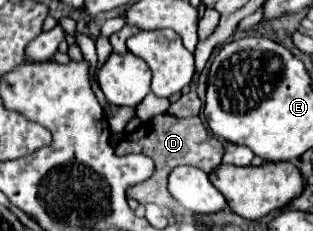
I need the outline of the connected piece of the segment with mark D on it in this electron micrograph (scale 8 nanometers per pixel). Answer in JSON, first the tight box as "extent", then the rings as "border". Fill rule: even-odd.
{"extent":[116,114,224,210],"border":[[[158,114],[154,116],[150,122],[144,122],[140,124],[134,132],[128,132],[122,142],[116,146],[116,154],[118,156],[124,156],[124,154],[144,154],[148,158],[154,160],[156,164],[156,170],[154,174],[140,182],[140,184],[134,184],[126,190],[126,194],[134,200],[138,200],[140,204],[156,204],[160,208],[168,208],[168,210],[174,210],[176,208],[176,200],[172,196],[168,196],[168,174],[176,168],[176,166],[182,166],[182,164],[188,164],[188,166],[196,166],[204,172],[212,172],[216,166],[222,164],[222,154],[224,154],[224,148],[222,148],[222,142],[208,134],[208,130],[204,128],[202,120],[198,116],[192,116],[192,118],[176,118],[172,114]]]}

